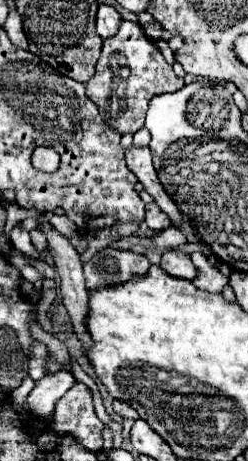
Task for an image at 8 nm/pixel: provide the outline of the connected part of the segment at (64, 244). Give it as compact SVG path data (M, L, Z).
M43 214L37 220L39 220L39 230L47 236L47 250L55 258L55 268L61 278L63 304L69 310L73 330L77 332L83 344L91 342L89 334L85 334L85 314L87 314L85 308L87 308L89 292L85 290L83 264L79 260L79 254L75 252L71 242L49 224L49 220Z

